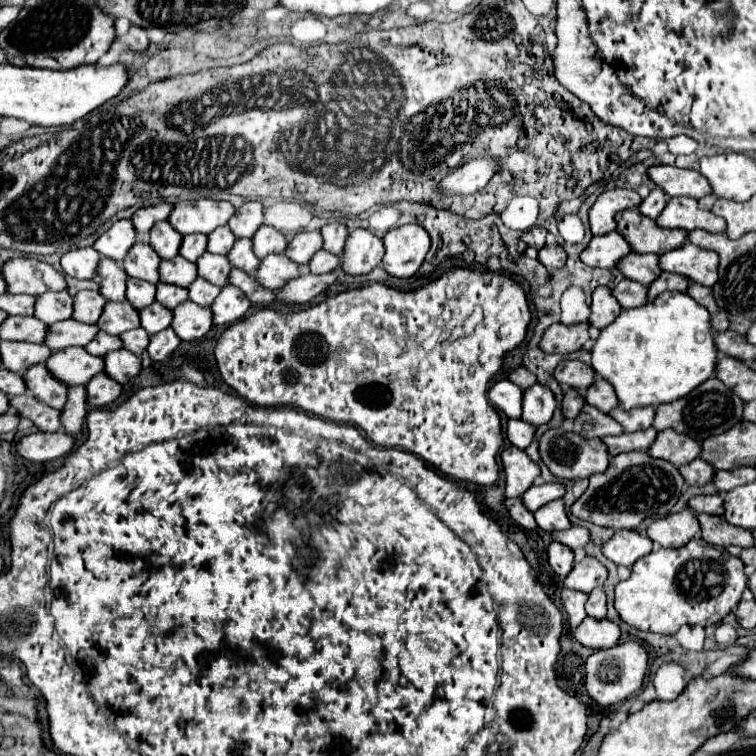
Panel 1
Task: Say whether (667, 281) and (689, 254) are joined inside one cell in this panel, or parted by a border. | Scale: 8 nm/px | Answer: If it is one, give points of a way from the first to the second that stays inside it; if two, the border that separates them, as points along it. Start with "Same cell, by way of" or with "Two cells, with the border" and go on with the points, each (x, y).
Two cells, with the border (663, 272), (677, 273), (678, 275), (683, 275), (684, 277), (687, 277), (689, 279), (689, 282)

